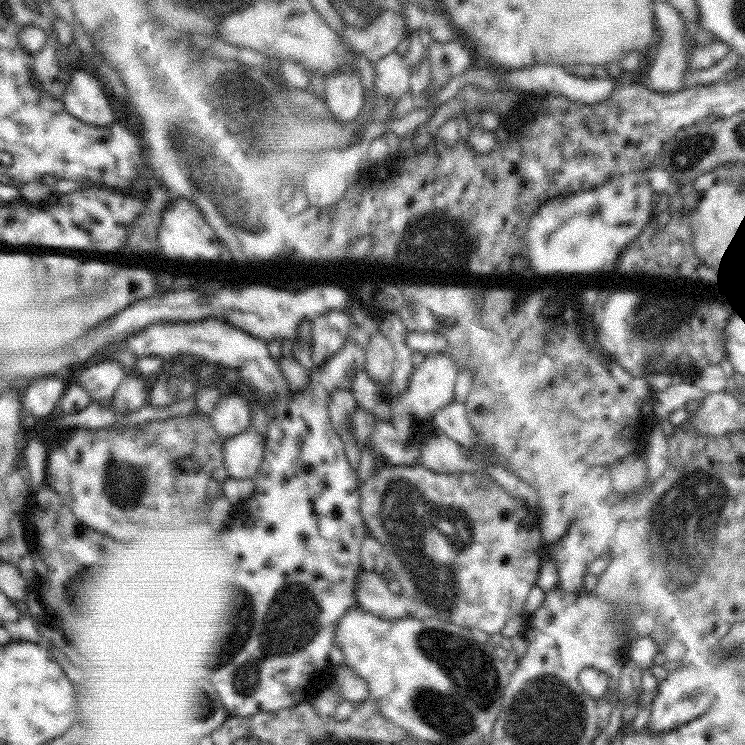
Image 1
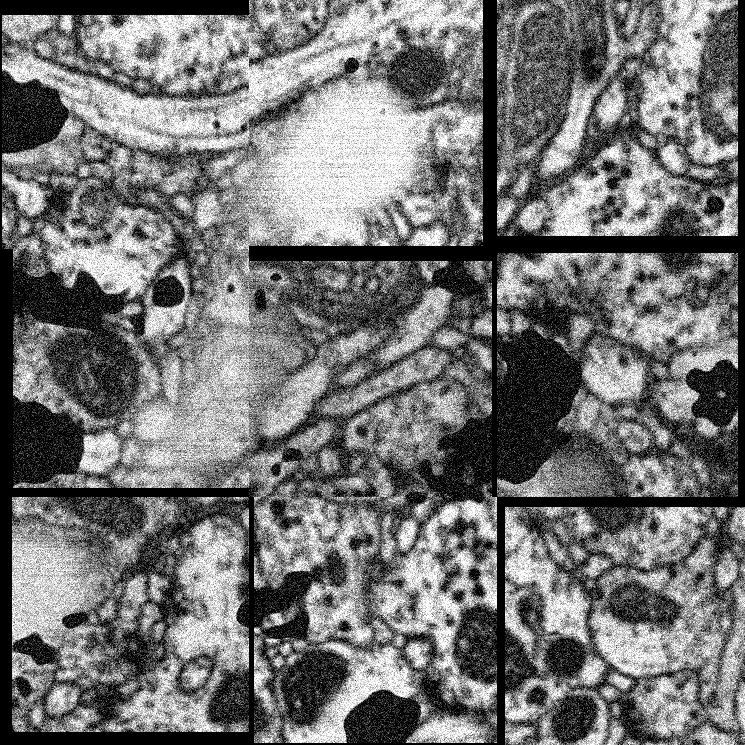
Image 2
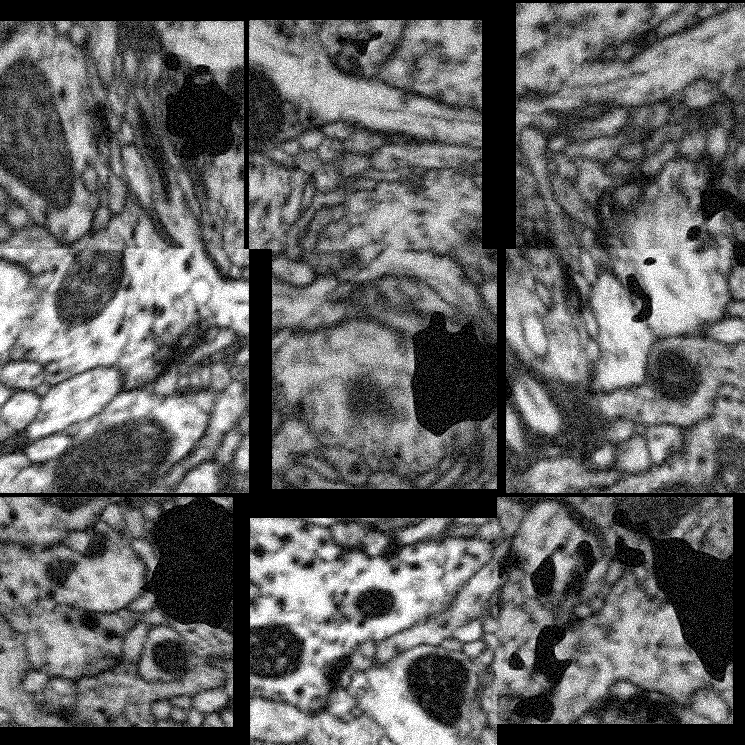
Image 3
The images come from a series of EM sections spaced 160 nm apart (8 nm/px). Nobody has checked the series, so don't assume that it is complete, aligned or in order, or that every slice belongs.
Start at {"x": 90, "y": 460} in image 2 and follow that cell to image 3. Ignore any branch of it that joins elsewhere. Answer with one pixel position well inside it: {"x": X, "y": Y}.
{"x": 663, "y": 441}

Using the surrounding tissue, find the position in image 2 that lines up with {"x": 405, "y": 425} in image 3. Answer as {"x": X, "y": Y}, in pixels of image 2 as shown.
{"x": 397, "y": 453}

